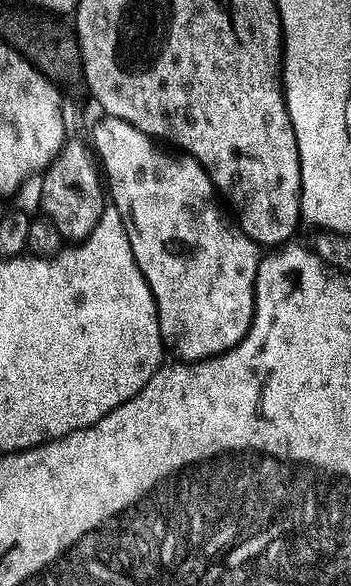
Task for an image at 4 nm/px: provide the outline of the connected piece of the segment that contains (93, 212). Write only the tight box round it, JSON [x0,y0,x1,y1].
[41,136,107,242]

